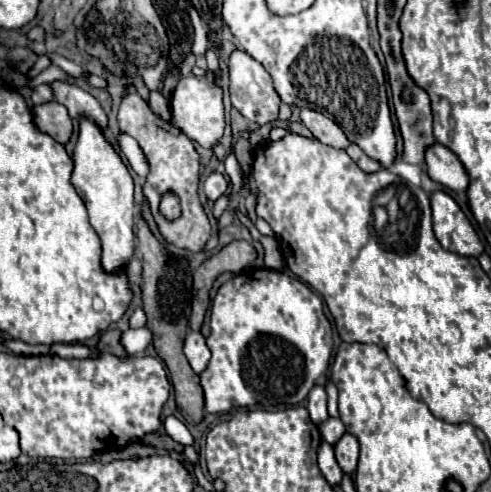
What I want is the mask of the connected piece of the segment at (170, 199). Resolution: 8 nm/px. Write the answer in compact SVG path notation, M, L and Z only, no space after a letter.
M165 194L163 202L161 202L161 212L169 218L175 220L179 216L179 200L175 194Z

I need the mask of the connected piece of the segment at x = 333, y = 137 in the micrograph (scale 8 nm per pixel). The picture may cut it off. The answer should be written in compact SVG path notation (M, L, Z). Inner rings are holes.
M305 108L305 110L301 110L301 122L311 130L311 134L319 142L333 146L333 148L347 148L349 146L349 140L343 134L343 130L333 120L323 116L321 112Z

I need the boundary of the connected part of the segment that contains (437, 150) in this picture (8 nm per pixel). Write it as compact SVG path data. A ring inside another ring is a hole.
M433 144L431 148L427 148L425 162L427 162L427 174L431 180L443 184L455 194L467 192L469 174L461 164L461 160L449 148L441 144Z

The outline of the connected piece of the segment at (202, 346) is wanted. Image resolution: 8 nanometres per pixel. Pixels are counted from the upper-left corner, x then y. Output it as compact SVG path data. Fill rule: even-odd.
M189 332L189 336L185 338L185 356L195 374L201 374L207 368L211 352L209 352L201 332Z

